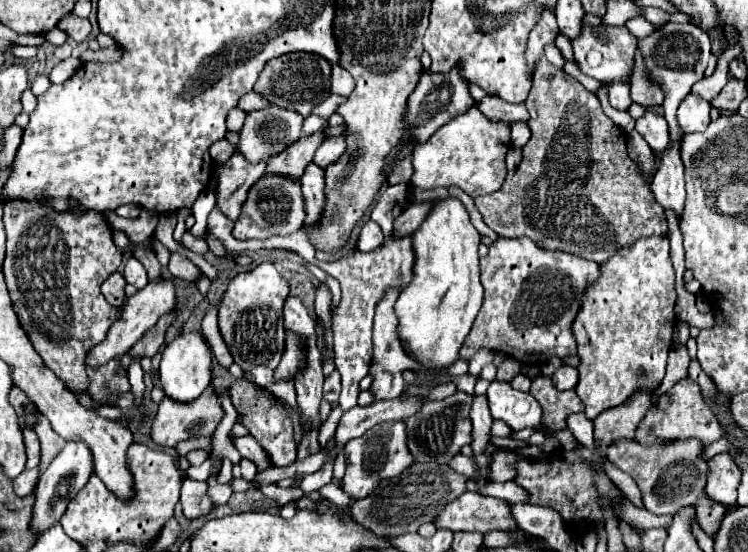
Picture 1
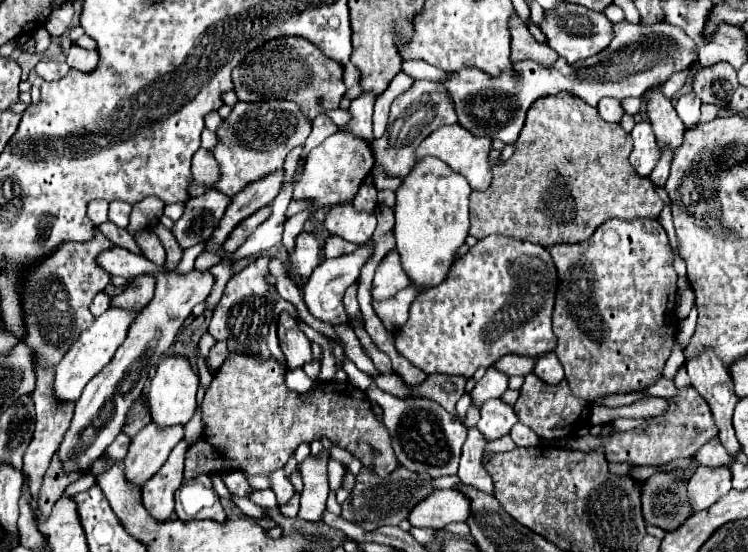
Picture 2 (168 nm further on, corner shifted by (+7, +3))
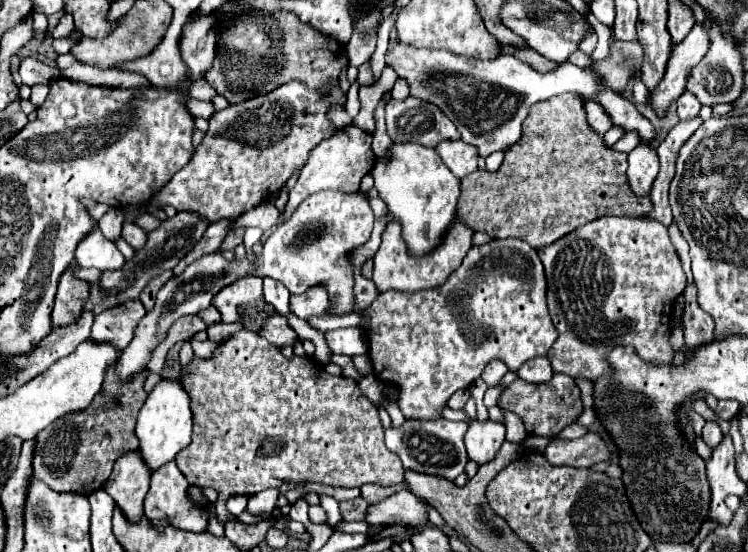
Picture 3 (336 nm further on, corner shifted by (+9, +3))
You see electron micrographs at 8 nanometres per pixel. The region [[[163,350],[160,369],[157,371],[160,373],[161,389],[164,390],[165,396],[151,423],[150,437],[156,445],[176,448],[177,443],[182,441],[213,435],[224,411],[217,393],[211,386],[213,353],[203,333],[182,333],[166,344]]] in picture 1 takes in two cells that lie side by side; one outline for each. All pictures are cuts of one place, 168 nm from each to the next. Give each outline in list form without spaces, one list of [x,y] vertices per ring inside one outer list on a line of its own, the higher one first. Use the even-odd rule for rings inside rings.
[[[182,333],[166,344],[163,350],[160,369],[157,371],[160,373],[161,389],[164,390],[165,397],[170,397],[177,403],[190,403],[211,386],[213,353],[203,333]]]
[[[208,386],[200,397],[190,401],[190,403],[177,403],[170,397],[164,396],[164,400],[158,405],[157,410],[156,417],[151,423],[152,431],[150,431],[150,437],[152,437],[152,441],[156,445],[170,448],[176,448],[177,443],[195,437],[213,435],[216,428],[218,428],[218,423],[224,416],[221,402],[219,402],[217,393],[212,386]]]

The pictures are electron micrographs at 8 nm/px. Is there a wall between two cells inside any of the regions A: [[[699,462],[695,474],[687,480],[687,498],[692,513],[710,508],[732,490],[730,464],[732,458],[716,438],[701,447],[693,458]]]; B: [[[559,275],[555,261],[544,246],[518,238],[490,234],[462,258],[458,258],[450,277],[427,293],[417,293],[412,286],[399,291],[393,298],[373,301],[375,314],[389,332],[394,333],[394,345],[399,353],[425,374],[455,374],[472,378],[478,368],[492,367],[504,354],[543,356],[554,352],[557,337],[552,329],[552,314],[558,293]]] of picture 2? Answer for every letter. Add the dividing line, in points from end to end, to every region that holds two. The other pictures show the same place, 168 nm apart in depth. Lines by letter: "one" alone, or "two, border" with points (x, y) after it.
A: two, border (700, 465), (714, 467), (728, 467)
B: two, border (417, 293), (410, 304), (406, 321), (395, 333)

